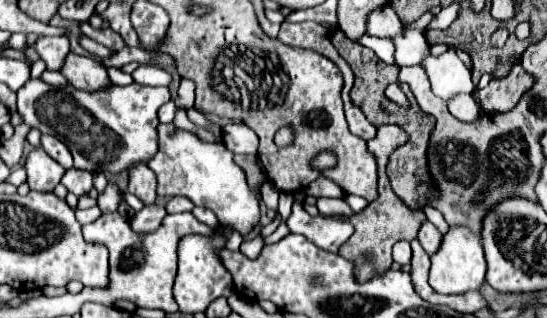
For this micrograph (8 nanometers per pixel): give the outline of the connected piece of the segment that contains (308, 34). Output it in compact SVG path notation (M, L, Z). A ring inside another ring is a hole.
M283 22L281 24L281 32L279 32L279 40L283 44L287 44L287 46L303 46L303 48L309 48L309 50L315 50L315 52L327 56L341 70L341 74L343 74L343 86L351 88L351 82L353 82L351 68L339 56L339 52L331 46L329 32L323 26L319 26L315 22L299 22L299 24Z

